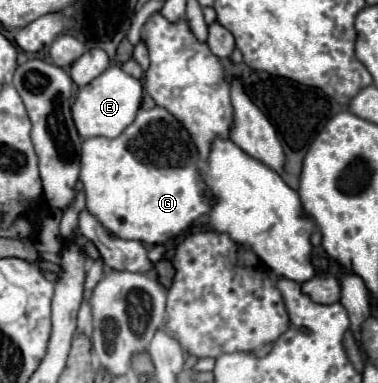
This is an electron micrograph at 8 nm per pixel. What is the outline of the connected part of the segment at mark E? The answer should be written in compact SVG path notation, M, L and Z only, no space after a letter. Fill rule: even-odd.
M111 65L105 73L93 79L89 85L79 89L77 99L71 107L73 121L83 139L87 137L119 137L125 127L129 127L137 115L143 99L143 83L127 75L119 65Z

